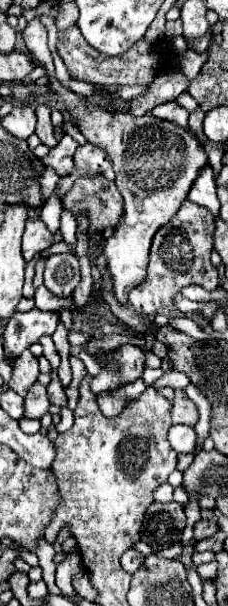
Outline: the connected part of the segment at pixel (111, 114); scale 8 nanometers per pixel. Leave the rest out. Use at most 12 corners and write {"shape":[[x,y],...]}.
{"shape":[[46,28],[20,38],[86,140],[112,160],[124,214],[102,254],[126,304],[152,236],[208,156],[186,128],[80,100],[54,76]]}

